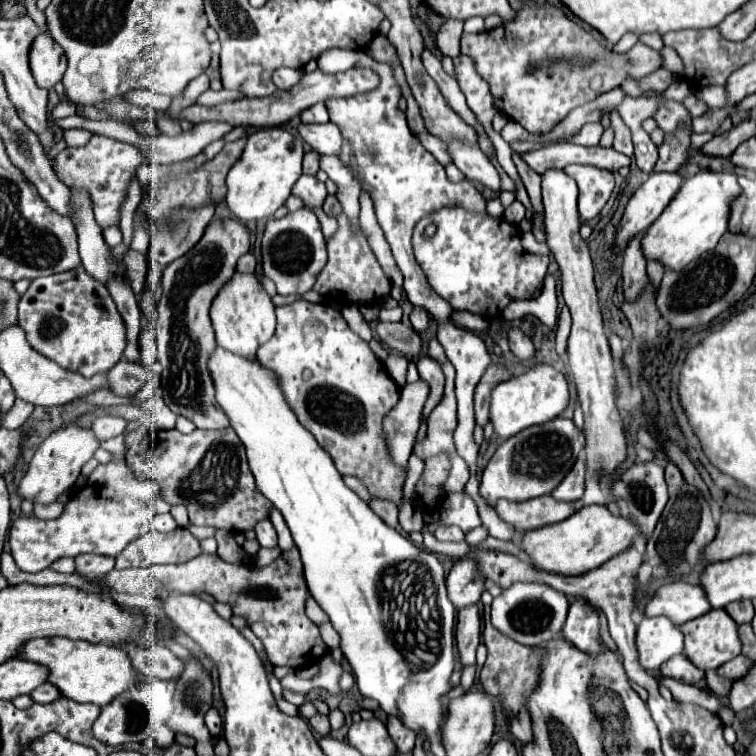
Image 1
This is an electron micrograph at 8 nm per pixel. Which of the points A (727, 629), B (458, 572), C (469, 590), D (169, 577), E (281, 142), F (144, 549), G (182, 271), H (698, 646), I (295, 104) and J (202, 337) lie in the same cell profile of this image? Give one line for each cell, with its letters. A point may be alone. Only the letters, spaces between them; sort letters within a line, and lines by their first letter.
A H
B C
D
E
F
G J
I

